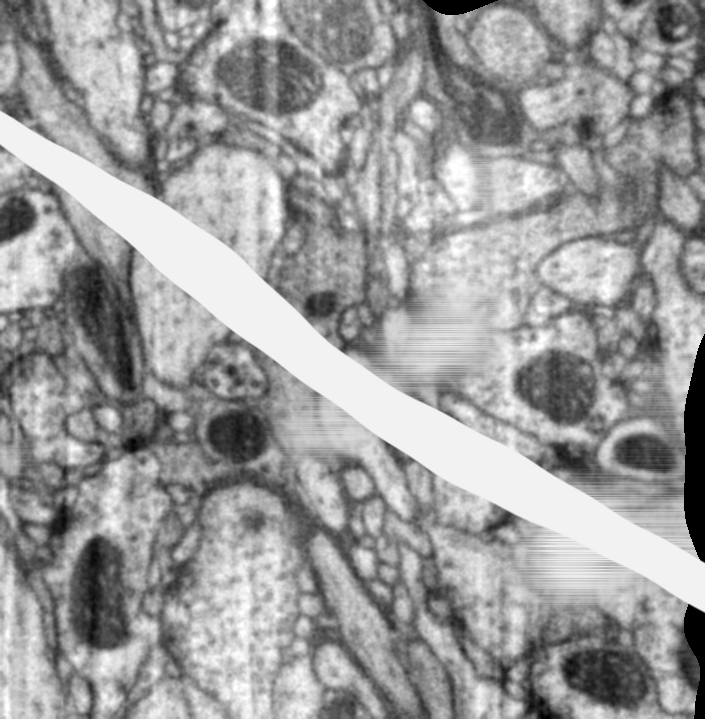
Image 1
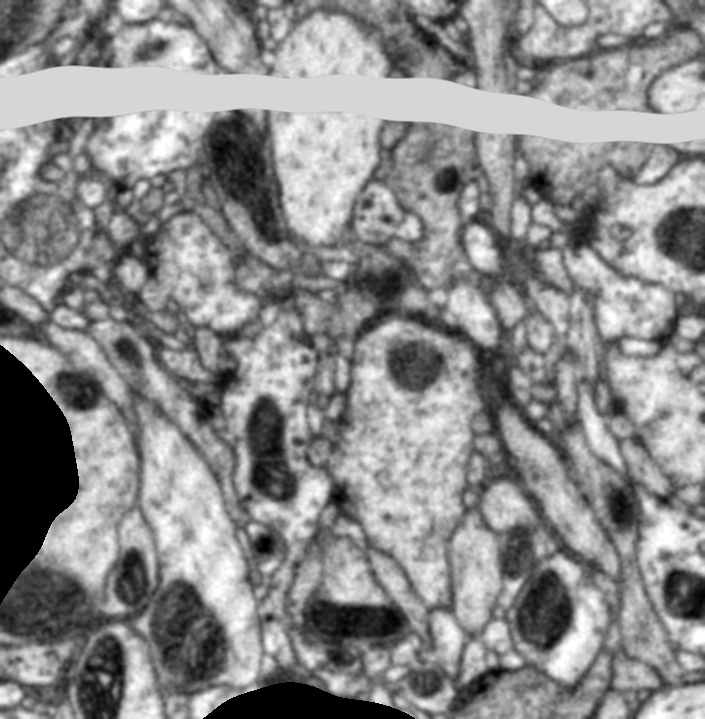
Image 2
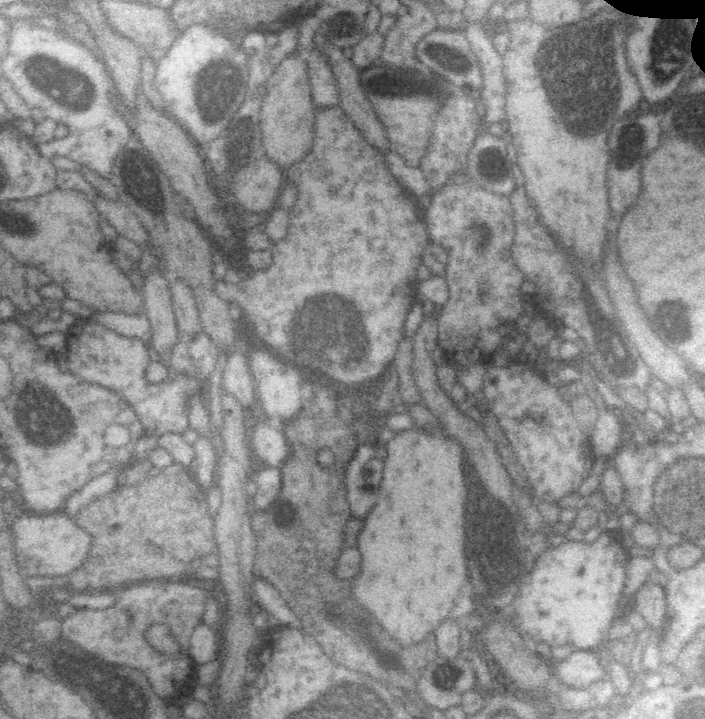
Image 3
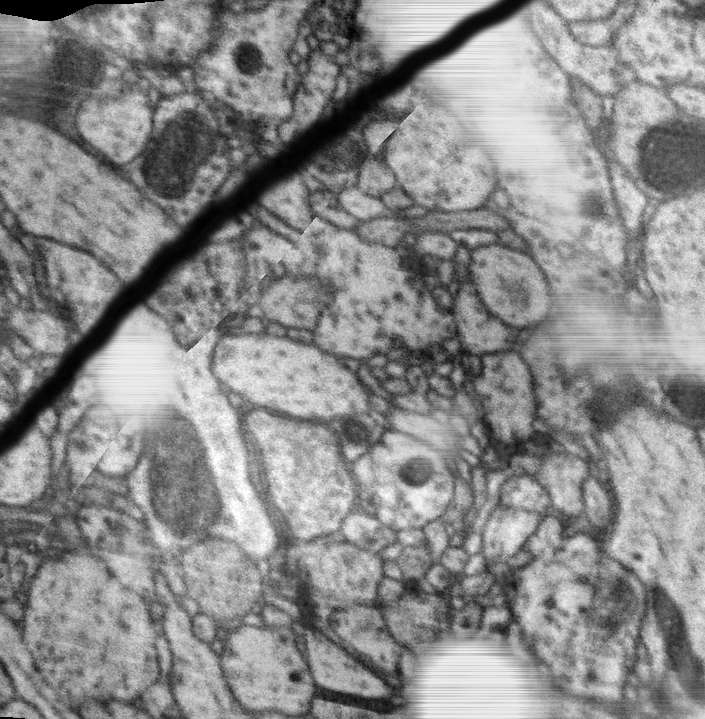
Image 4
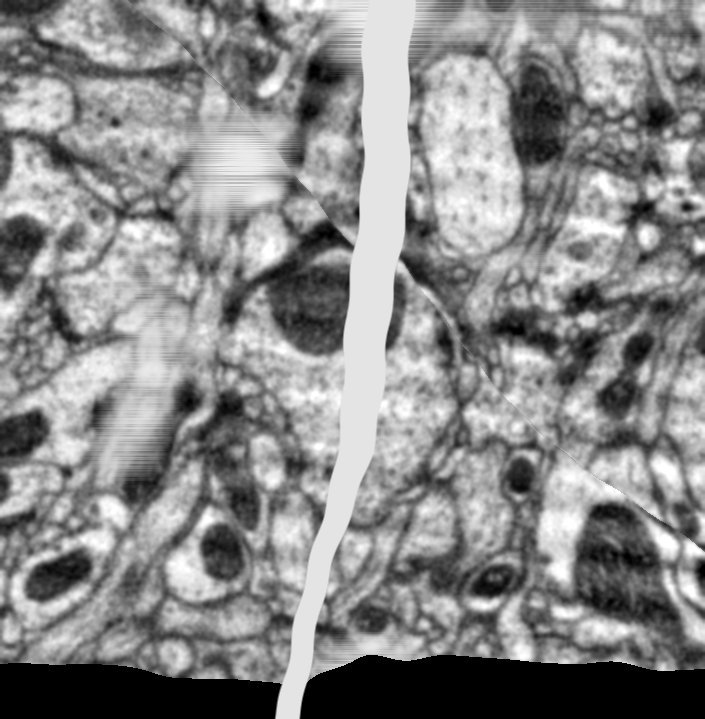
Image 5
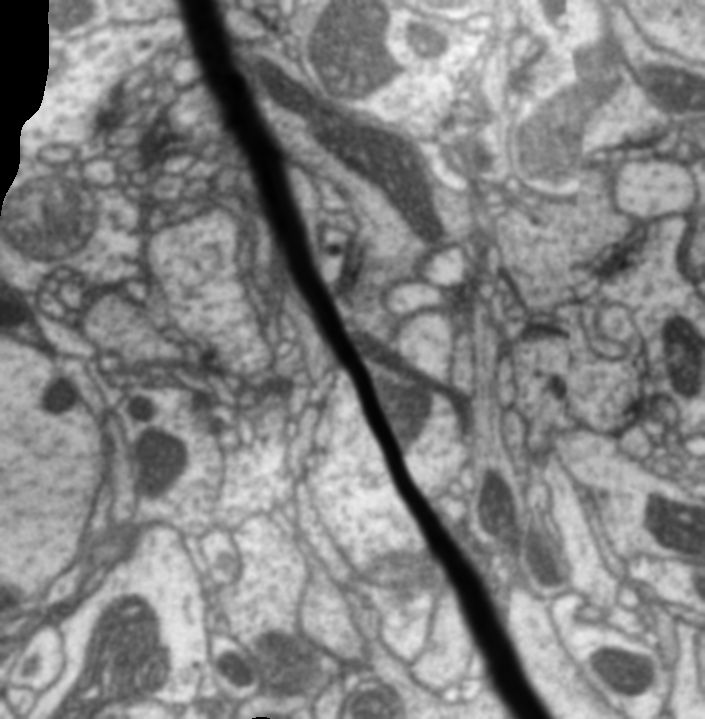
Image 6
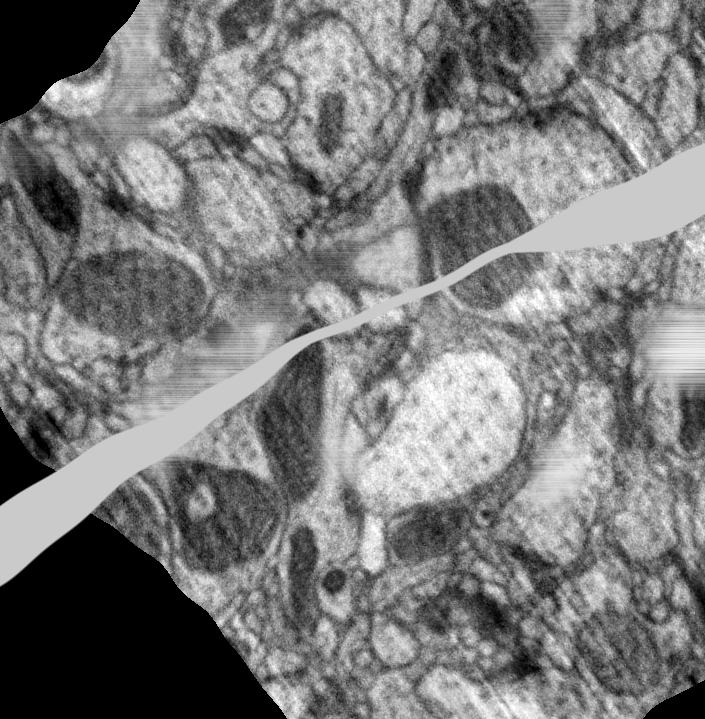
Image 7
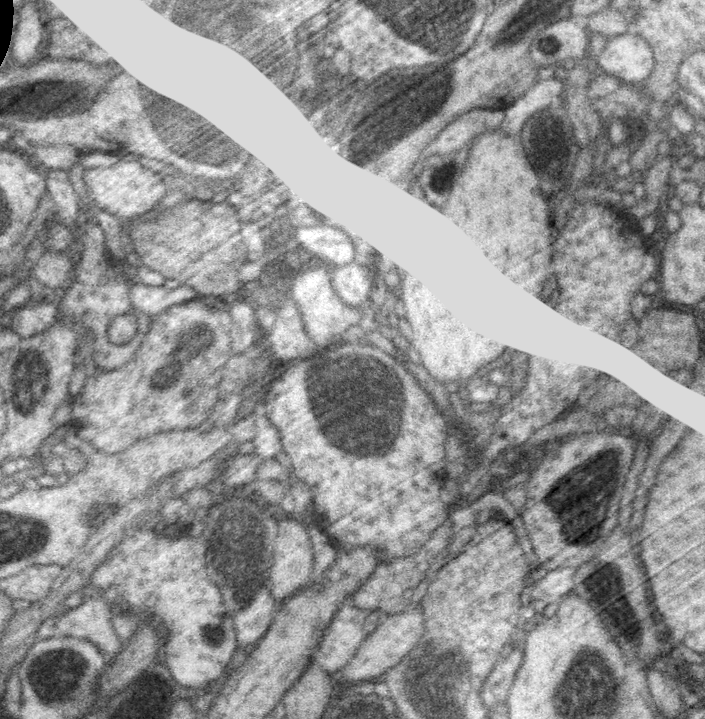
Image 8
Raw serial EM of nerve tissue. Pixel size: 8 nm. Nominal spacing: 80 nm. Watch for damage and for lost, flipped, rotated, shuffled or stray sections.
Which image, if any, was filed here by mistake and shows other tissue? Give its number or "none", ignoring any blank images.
4

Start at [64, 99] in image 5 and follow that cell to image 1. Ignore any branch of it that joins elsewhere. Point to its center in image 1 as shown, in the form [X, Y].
[592, 271]

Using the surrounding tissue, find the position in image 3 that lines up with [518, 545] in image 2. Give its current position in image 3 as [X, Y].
[243, 150]

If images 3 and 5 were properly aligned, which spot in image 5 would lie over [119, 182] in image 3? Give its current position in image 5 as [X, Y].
[127, 468]

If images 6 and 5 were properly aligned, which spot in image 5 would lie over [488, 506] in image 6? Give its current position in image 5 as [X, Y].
[199, 389]

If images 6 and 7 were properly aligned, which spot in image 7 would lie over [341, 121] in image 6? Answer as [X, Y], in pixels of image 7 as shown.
[286, 482]

